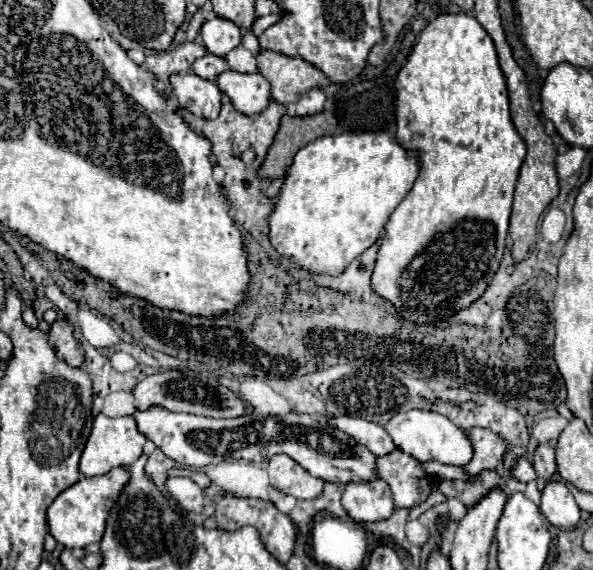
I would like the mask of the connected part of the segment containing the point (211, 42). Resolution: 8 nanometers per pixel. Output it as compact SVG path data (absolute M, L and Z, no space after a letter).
M212 16L202 24L200 38L210 54L224 58L232 48L240 44L240 28L226 18Z

